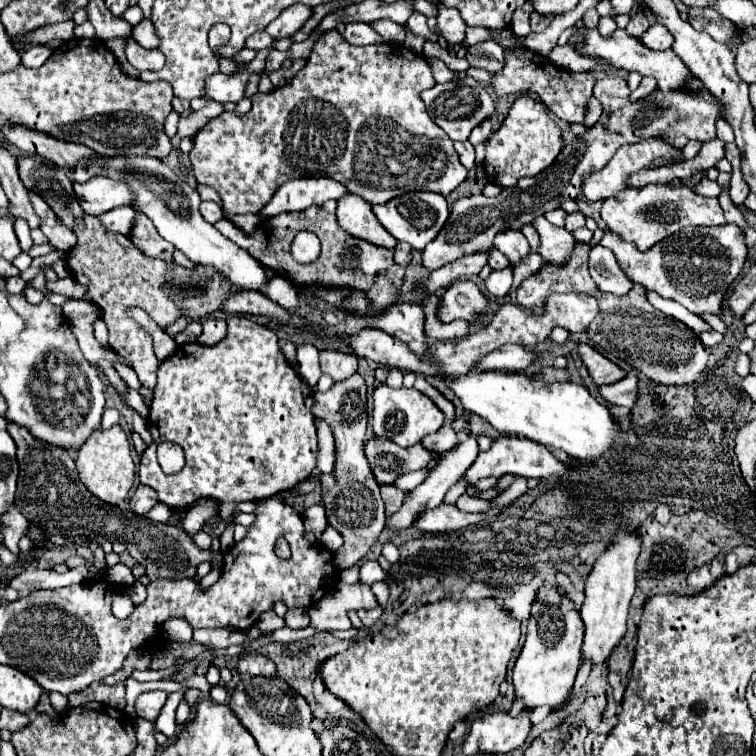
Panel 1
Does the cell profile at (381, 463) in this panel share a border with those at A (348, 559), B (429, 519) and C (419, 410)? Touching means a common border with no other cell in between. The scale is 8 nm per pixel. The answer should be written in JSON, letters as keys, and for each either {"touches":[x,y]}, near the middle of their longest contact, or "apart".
{"A":{"touches":[369,464]},"B":"apart","C":{"touches":[397,444]}}

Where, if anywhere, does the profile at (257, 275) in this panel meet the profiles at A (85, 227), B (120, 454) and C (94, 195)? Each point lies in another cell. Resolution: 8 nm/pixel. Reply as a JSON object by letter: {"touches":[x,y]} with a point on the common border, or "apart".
{"A":{"touches":[217,272]},"B":"apart","C":{"touches":[116,179]}}

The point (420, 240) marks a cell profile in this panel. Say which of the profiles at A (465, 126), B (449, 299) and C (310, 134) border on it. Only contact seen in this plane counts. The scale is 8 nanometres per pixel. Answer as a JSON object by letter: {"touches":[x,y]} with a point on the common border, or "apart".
{"A":"apart","B":"apart","C":{"touches":[410,192]}}

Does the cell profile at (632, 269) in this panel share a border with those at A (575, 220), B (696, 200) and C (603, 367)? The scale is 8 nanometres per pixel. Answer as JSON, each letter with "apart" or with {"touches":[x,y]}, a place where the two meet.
{"A":"apart","B":{"touches":[662,238]},"C":"apart"}

